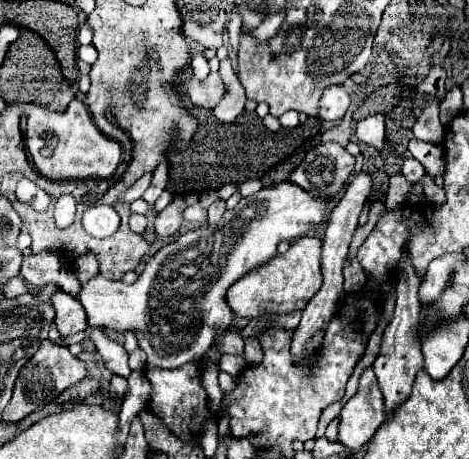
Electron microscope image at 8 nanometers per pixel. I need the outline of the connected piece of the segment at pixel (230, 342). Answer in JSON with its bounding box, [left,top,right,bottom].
[218,330,244,356]

